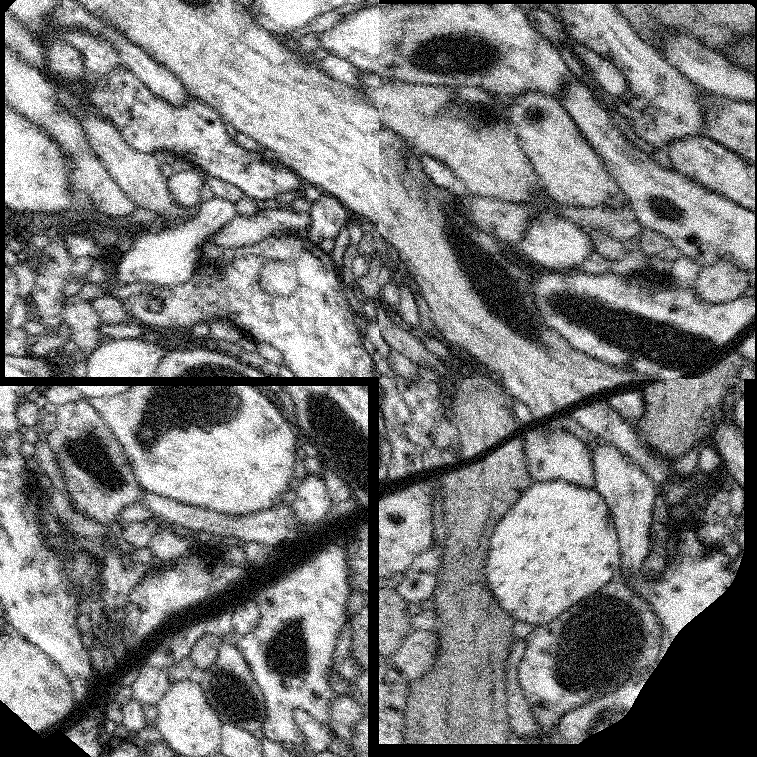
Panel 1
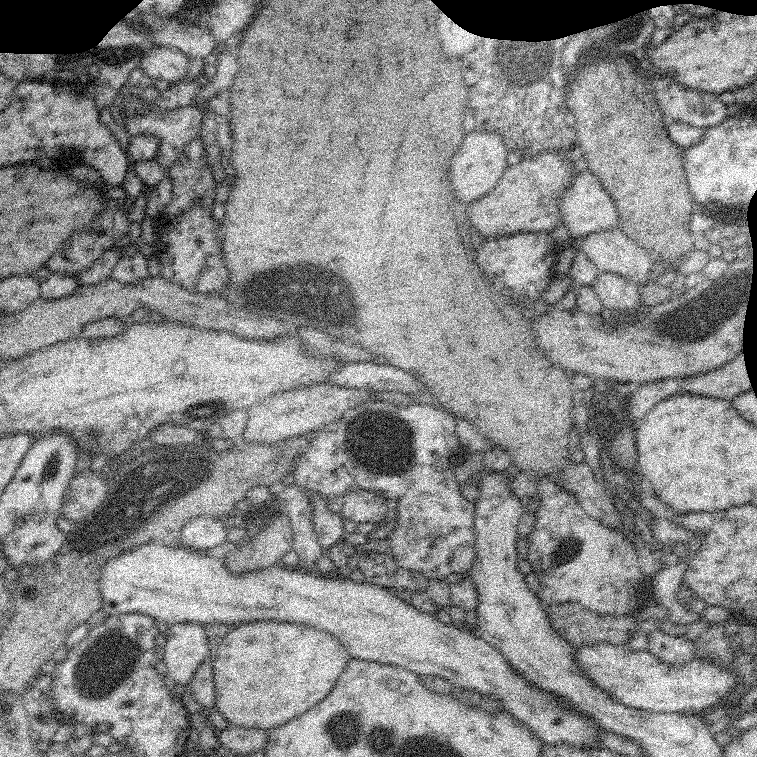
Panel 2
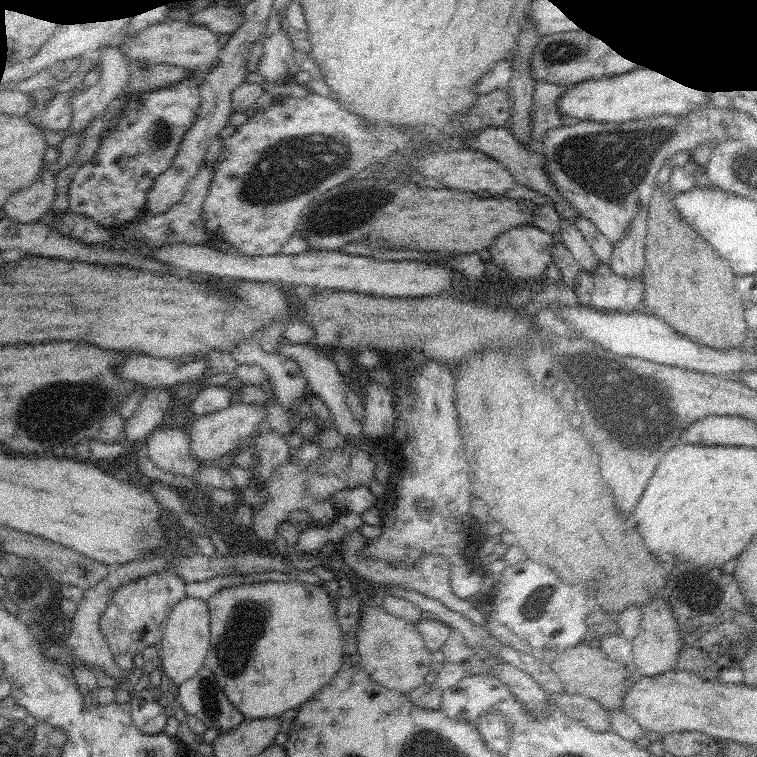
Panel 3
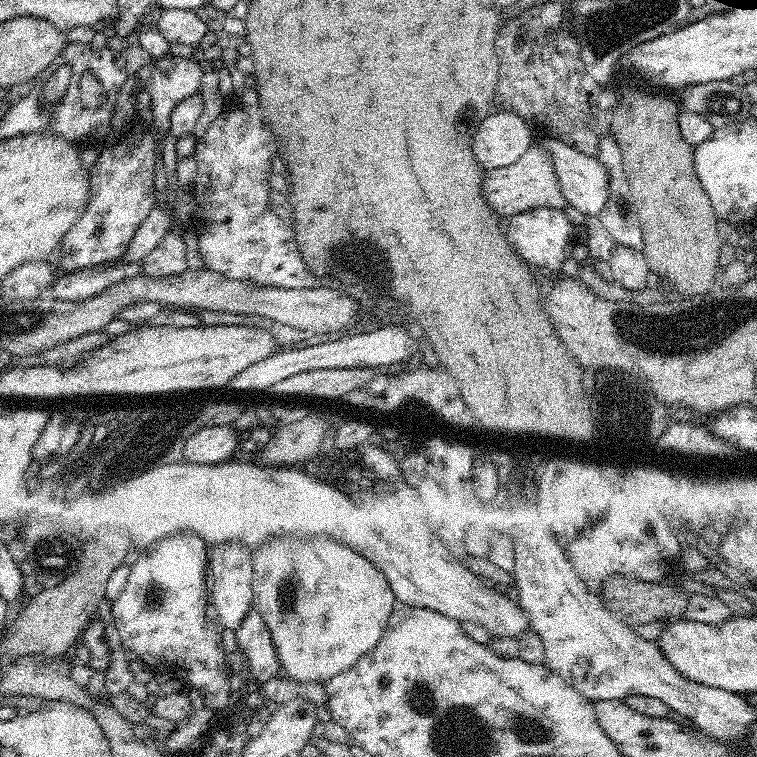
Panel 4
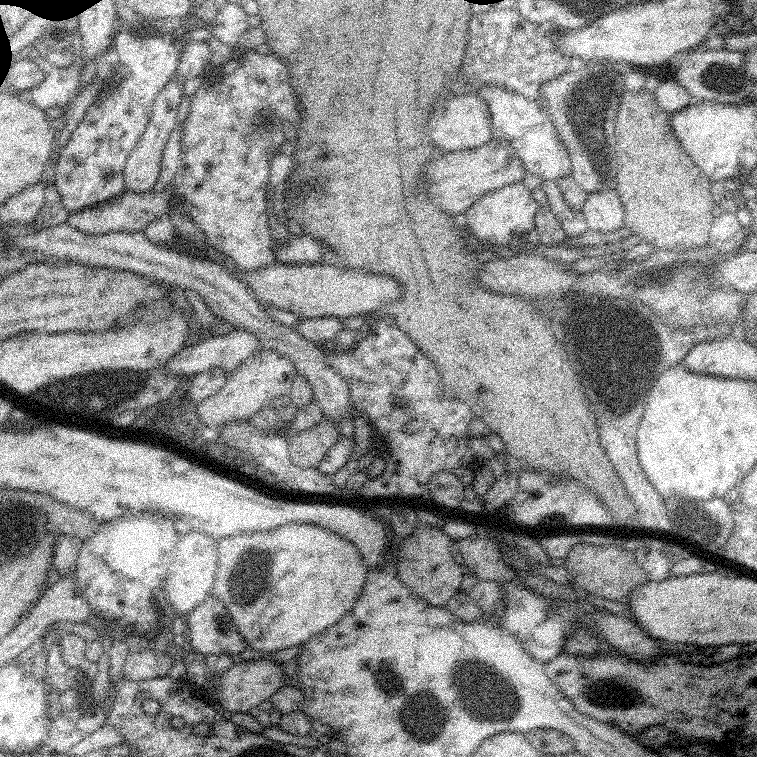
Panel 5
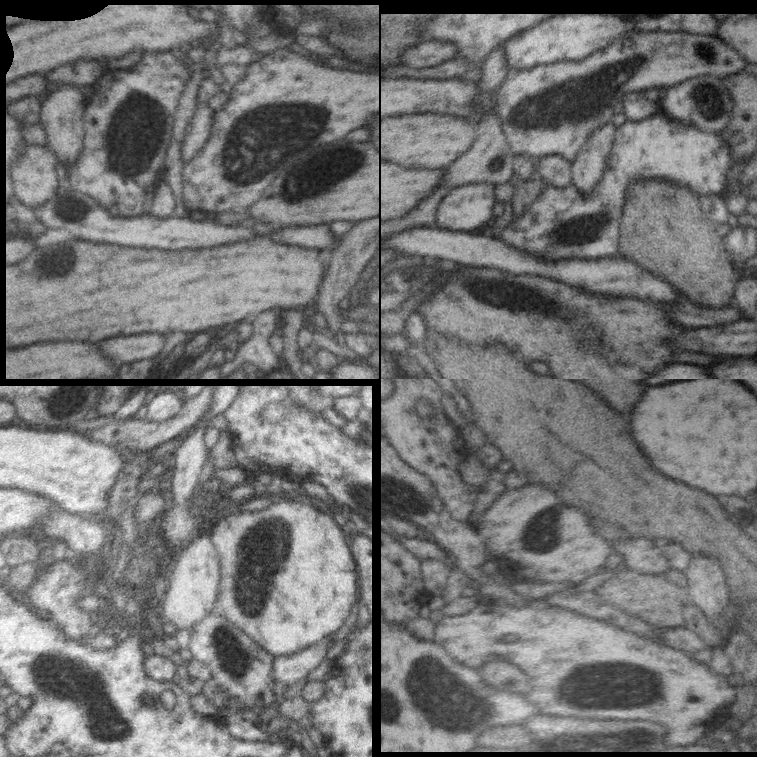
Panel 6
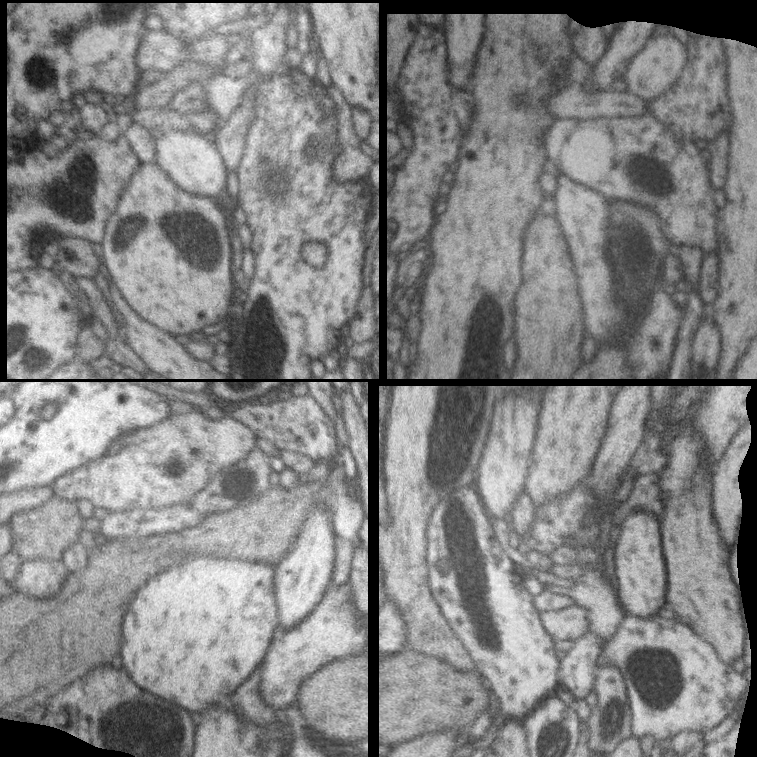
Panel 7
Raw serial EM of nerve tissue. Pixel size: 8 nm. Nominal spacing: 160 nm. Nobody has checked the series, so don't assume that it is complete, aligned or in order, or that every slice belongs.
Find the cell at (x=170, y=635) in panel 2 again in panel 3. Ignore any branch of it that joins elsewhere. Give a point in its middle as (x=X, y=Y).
(x=187, y=637)

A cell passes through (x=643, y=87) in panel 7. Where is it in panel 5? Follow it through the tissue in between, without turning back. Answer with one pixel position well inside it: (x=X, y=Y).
(x=22, y=210)

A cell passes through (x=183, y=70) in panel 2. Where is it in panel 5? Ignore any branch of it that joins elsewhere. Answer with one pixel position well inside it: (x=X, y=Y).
(x=158, y=0)

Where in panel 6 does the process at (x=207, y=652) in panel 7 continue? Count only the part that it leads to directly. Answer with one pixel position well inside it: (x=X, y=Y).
(x=709, y=431)

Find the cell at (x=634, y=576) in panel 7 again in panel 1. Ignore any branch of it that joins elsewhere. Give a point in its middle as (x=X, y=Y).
(x=713, y=166)

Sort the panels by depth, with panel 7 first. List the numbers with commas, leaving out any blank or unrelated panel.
7, 1, 6, 3, 5, 4, 2

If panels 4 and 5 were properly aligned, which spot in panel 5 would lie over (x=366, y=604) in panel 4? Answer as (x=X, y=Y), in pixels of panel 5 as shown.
(x=324, y=584)

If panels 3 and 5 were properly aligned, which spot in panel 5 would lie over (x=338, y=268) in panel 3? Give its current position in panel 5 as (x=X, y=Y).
(x=303, y=247)

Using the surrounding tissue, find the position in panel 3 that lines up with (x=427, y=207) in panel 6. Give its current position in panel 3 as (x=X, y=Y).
(x=469, y=239)

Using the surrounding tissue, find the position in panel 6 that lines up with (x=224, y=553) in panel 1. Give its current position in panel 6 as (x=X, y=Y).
(x=364, y=651)

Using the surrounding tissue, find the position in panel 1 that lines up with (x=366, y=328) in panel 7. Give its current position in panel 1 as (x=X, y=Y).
(x=362, y=281)

